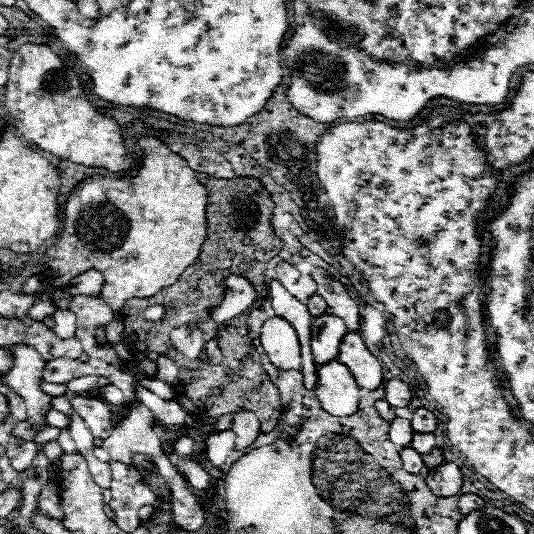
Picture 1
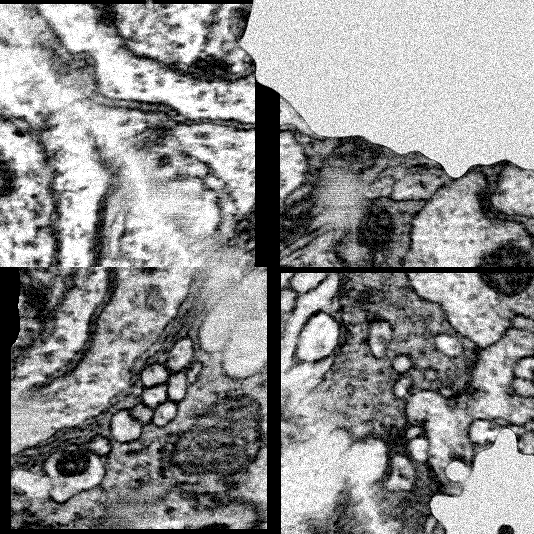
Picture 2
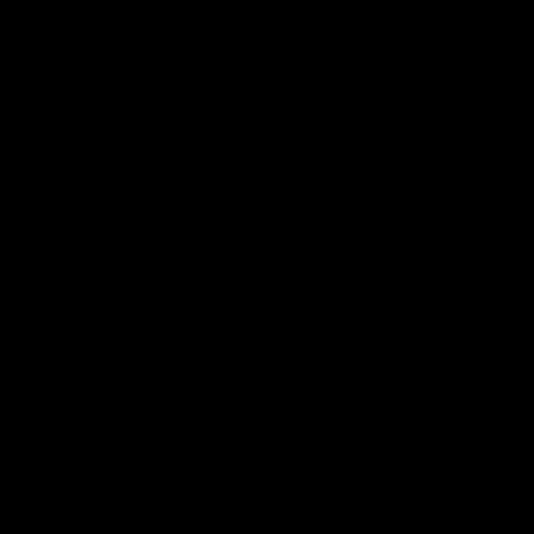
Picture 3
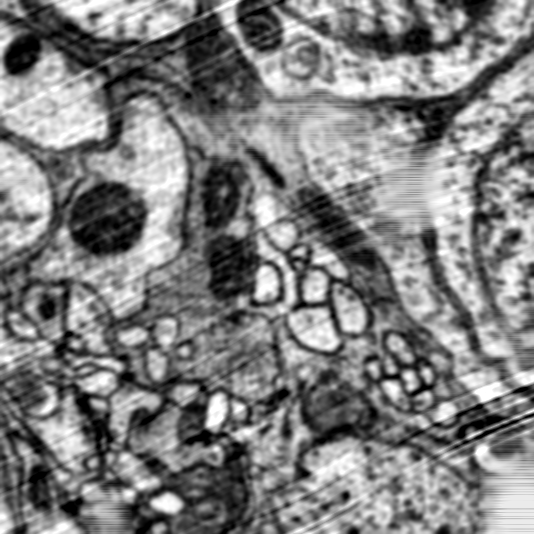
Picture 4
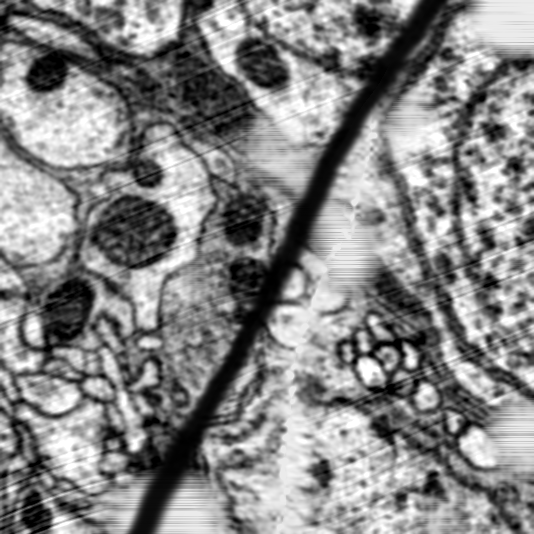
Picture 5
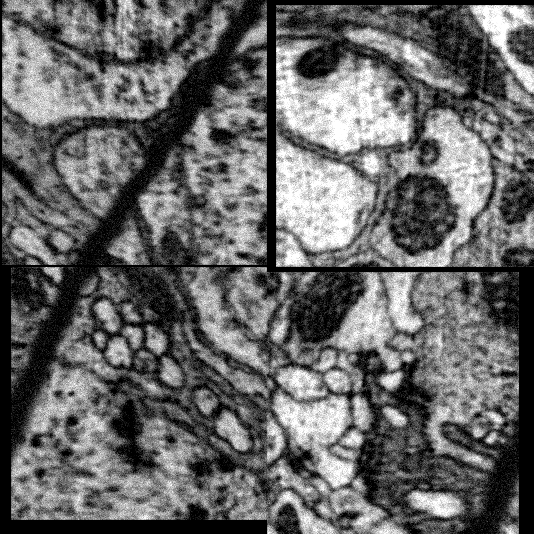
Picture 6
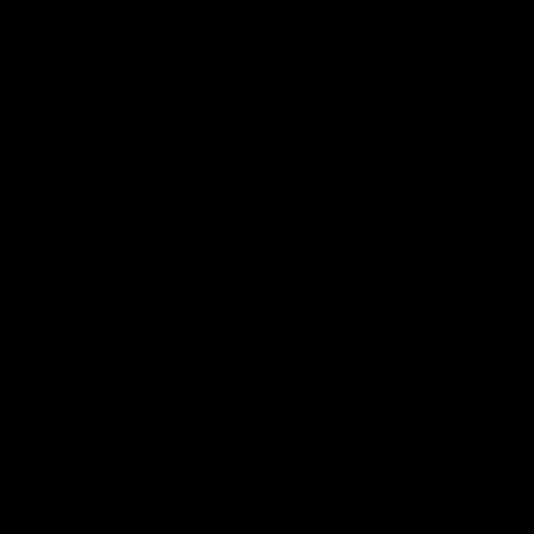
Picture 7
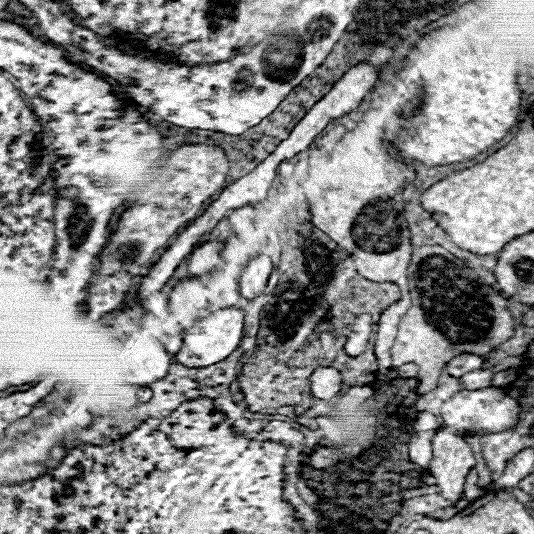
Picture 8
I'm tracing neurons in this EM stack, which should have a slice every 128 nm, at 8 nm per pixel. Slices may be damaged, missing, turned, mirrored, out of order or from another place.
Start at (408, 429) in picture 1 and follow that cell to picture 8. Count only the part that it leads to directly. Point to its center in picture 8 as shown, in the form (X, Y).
(146, 361)

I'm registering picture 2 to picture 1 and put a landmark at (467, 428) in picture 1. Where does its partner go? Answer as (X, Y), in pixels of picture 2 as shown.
(114, 377)

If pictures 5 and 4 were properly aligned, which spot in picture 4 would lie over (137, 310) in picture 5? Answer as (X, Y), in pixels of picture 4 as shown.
(121, 304)

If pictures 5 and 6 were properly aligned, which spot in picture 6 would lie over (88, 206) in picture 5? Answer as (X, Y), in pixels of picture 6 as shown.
(372, 188)

